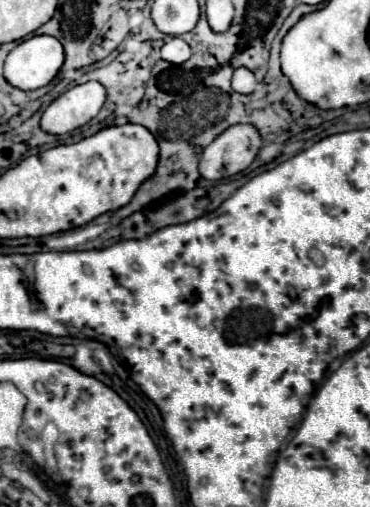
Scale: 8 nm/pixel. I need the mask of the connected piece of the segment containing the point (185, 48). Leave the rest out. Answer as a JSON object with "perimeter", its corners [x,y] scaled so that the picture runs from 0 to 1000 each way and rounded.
{"perimeter":[[[457,73],[446,77],[446,89],[435,97],[435,116],[468,124],[468,128],[489,128],[516,112],[516,93],[489,77],[489,73]]]}

